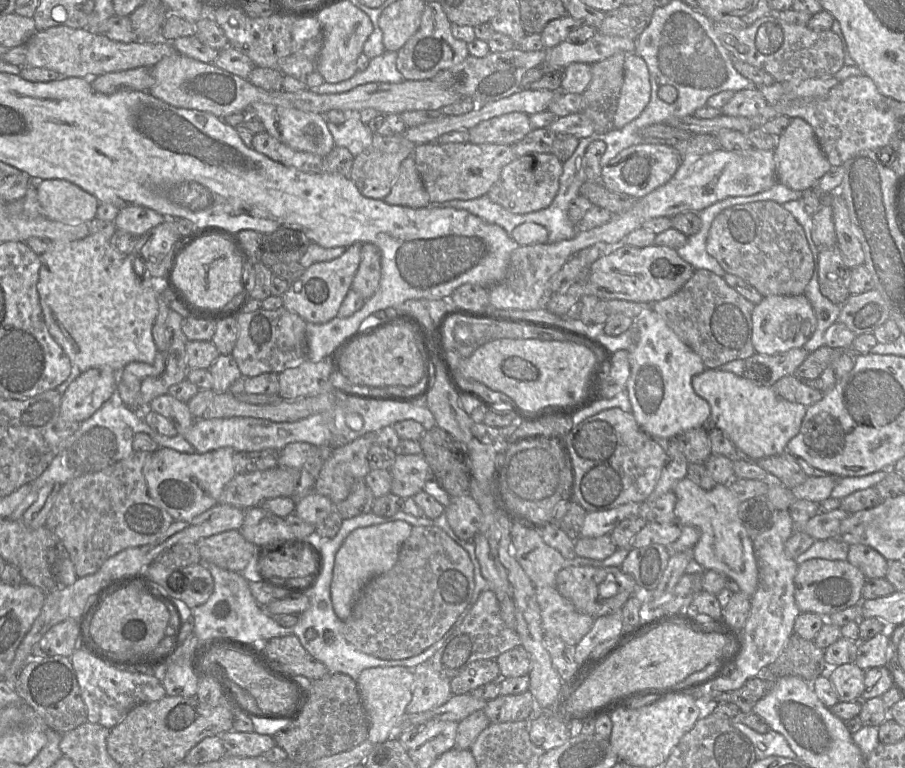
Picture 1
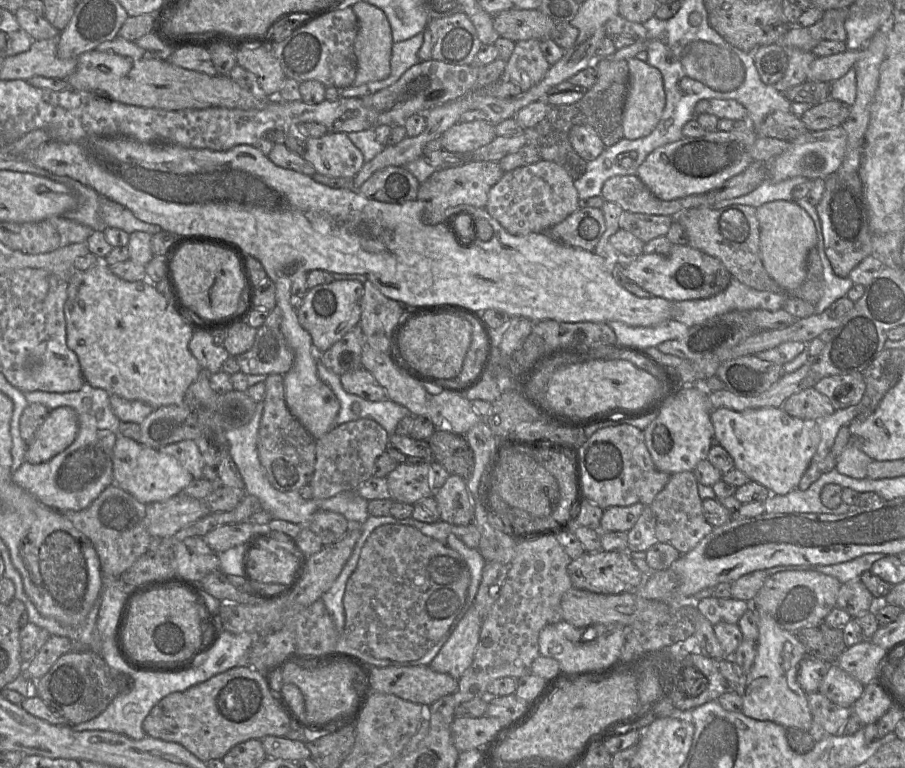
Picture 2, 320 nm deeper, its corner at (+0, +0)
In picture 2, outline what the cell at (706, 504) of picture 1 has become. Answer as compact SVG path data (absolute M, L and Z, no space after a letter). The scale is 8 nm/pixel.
M754 609L758 613L759 636L754 664L744 677L742 713L755 720L772 721L785 728L809 731L813 717L808 694L797 681L799 664L806 657L805 648L794 633L780 627L765 612Z

